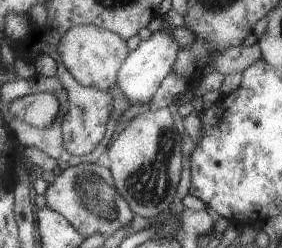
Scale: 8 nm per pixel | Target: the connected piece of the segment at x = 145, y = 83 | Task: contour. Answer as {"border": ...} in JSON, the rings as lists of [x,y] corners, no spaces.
{"border":[[[163,19],[163,27],[153,32],[146,40],[141,41],[123,62],[118,73],[118,85],[123,96],[132,105],[151,103],[153,96],[157,93],[165,78],[174,71],[174,63],[183,47],[173,35],[174,29]]]}

